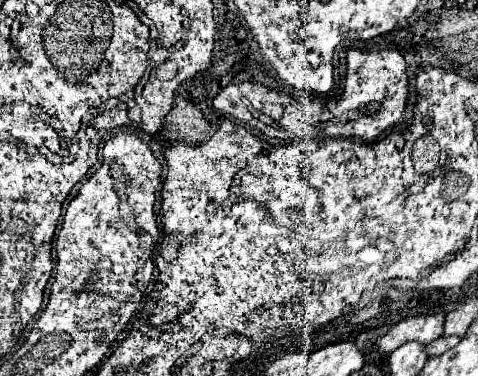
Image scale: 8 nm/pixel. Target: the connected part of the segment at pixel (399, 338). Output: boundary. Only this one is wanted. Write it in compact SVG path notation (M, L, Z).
M445 313L403 319L401 323L393 325L387 331L387 335L379 341L379 351L391 353L407 341L417 341L417 343L427 345L443 335L443 319L445 319Z

